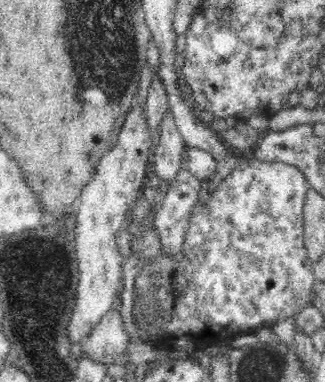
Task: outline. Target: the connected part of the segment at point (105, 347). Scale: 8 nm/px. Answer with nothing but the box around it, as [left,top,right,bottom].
[80,285,128,366]

